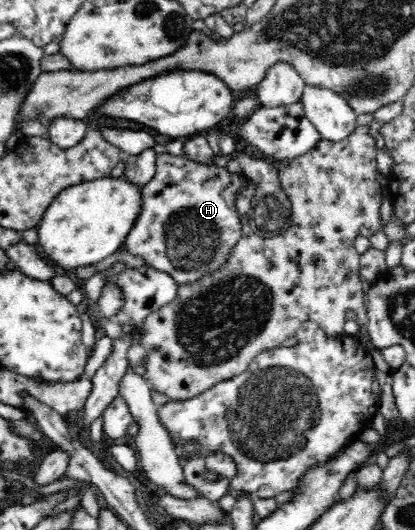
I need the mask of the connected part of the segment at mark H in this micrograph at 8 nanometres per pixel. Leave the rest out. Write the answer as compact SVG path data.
M163 152L163 155L156 157L156 173L142 187L141 209L126 237L128 251L143 257L147 266L168 273L178 283L197 281L203 275L219 269L241 235L233 201L243 185L245 177L241 173L235 175L225 168L193 162L184 157L173 157L168 152Z

